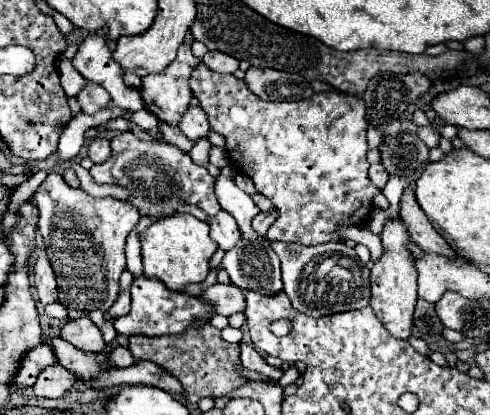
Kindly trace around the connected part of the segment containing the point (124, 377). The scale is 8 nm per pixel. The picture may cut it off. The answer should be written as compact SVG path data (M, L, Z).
M141 361L125 369L103 371L95 377L95 381L91 383L87 381L85 385L91 389L109 389L109 387L121 387L121 385L151 385L171 393L173 397L181 395L181 383L151 361Z

